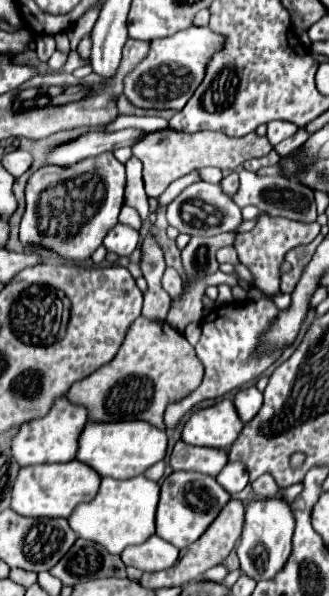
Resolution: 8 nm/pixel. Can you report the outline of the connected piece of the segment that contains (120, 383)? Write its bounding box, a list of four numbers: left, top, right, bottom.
[68,318,202,430]

